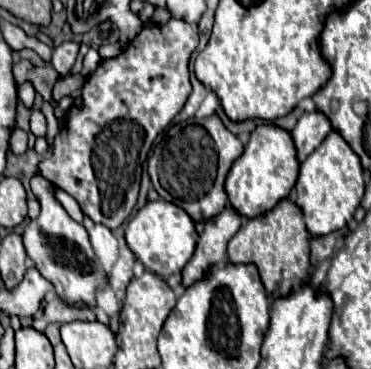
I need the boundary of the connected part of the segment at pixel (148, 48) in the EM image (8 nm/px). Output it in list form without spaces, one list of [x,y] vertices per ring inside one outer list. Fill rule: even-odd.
[[[177,18],[165,24],[143,28],[137,38],[117,58],[103,60],[99,68],[87,78],[83,86],[83,108],[71,108],[61,134],[55,138],[53,154],[49,160],[41,160],[37,172],[47,178],[55,188],[71,194],[85,216],[111,230],[119,228],[131,214],[139,196],[141,168],[147,160],[147,152],[157,134],[175,118],[191,94],[189,82],[189,58],[199,44],[197,30]]]

